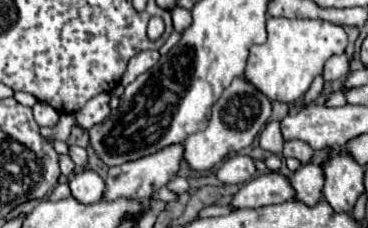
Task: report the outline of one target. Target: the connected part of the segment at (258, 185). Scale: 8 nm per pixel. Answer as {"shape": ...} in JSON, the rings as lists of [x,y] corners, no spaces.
{"shape":[[[271,171],[265,175],[257,175],[251,181],[245,183],[233,197],[231,205],[235,209],[255,209],[263,205],[273,205],[273,203],[283,203],[295,197],[295,189],[289,181],[289,177]]]}

